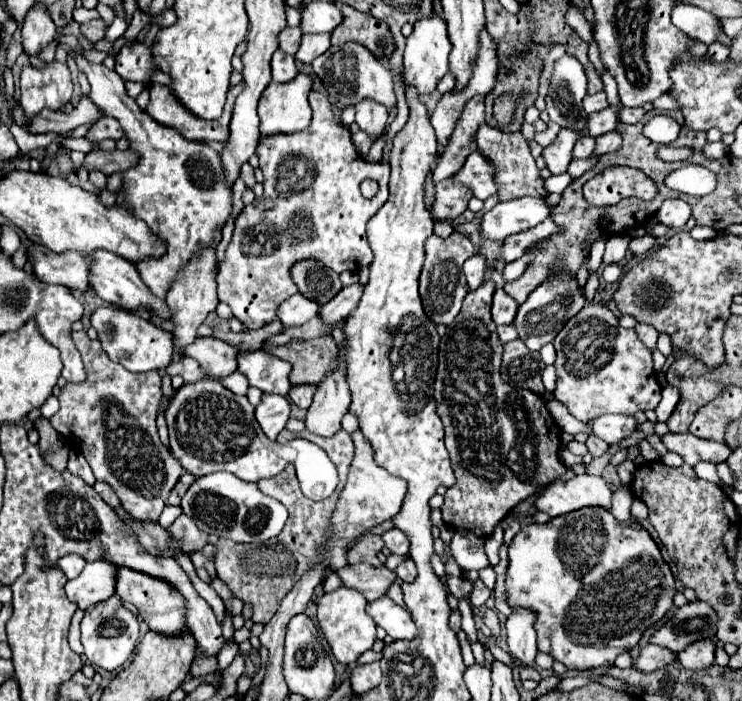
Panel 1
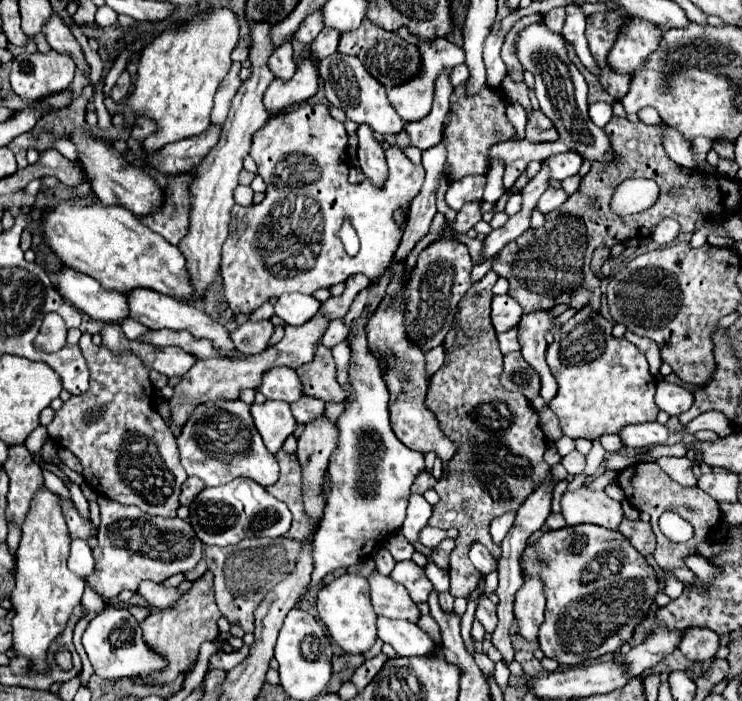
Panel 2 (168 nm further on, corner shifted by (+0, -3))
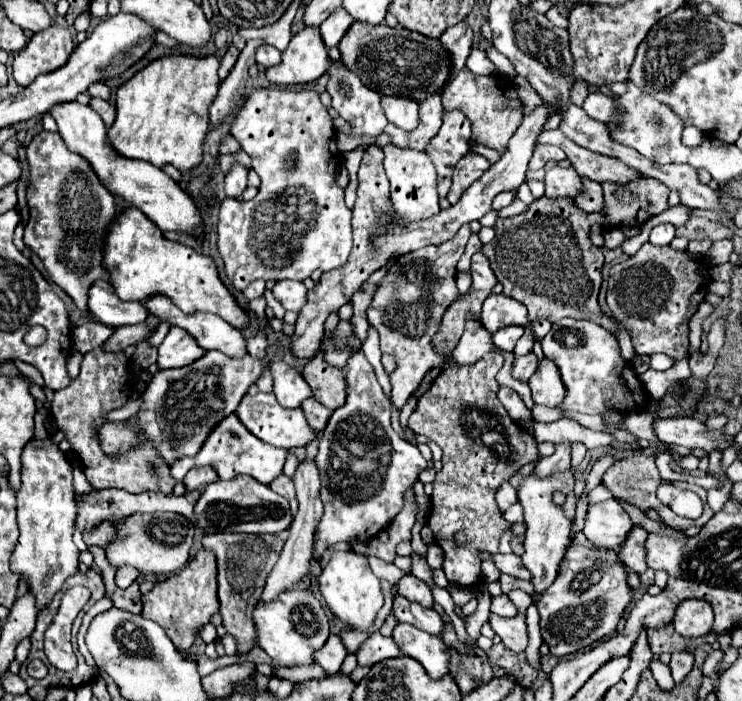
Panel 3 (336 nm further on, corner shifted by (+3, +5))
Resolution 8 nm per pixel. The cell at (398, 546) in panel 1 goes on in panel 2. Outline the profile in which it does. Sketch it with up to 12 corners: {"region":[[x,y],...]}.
{"region":[[393,532],[383,546],[391,556],[409,560],[415,552],[403,532]]}

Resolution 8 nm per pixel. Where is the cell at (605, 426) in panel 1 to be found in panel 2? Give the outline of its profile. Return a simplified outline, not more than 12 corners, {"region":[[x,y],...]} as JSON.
{"region":[[659,422],[623,426],[623,446],[645,450],[665,444]]}

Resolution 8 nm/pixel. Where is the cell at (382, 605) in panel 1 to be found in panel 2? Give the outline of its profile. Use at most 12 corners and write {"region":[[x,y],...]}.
{"region":[[377,616],[377,636],[397,656],[425,656],[435,642],[413,622]]}

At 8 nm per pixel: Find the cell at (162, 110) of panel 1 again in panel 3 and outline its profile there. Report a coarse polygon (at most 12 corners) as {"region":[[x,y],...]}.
{"region":[[230,46],[220,66],[220,78],[228,76],[230,68],[238,60],[236,46]]}

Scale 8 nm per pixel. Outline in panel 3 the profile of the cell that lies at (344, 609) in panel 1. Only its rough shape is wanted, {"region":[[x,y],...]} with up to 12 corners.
{"region":[[332,552],[320,592],[348,628],[368,630],[384,604],[368,558]]}

